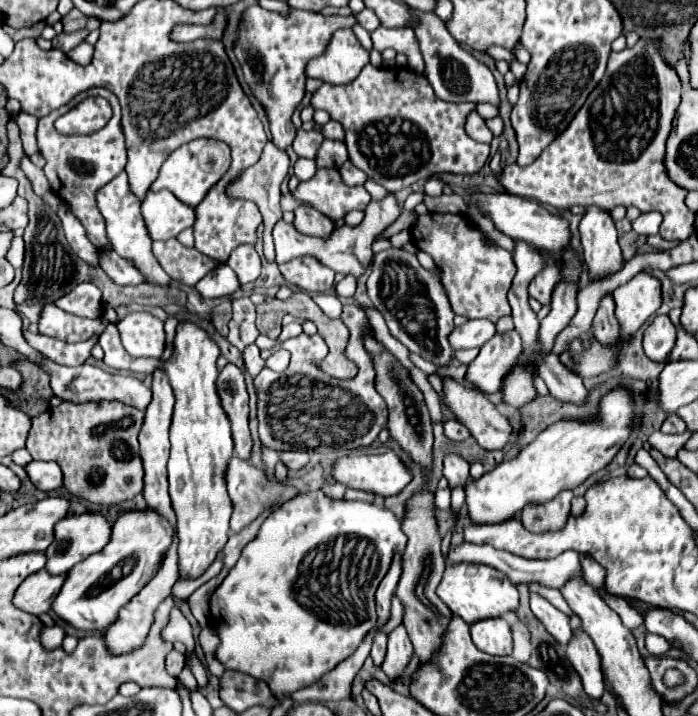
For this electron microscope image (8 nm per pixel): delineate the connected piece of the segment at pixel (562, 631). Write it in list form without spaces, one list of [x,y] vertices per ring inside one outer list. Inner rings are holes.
[[[530,592],[530,608],[534,616],[546,626],[546,630],[560,644],[568,642],[568,638],[572,636],[572,630],[570,630],[570,618],[566,614],[562,614],[556,606],[552,606],[544,596],[534,594],[534,592]]]

